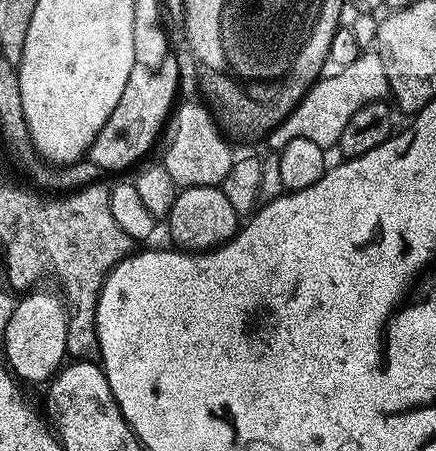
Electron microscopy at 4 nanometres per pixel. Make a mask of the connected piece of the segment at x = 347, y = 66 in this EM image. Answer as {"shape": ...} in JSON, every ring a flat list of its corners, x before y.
{"shape":[[350,59,340,68,340,72,324,75,321,86,311,87,313,94,304,92,302,100,283,120,285,126,278,125,267,137,266,147,271,150,282,150,293,138,309,138,309,142,317,142,324,150,331,150,338,145,339,135,349,126,353,114,349,114,349,94,351,94,351,72,355,72,355,59]]}

